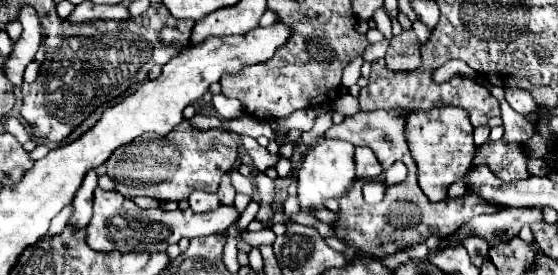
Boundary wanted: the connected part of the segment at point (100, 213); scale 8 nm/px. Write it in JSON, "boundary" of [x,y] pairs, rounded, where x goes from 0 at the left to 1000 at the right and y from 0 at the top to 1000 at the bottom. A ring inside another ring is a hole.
{"boundary":[[[170,691],[167,727],[167,793],[156,822],[156,887],[167,909],[185,916],[267,916],[267,909],[296,909],[303,887],[317,887],[324,865],[364,865],[378,858],[385,844],[407,836],[421,800],[428,793],[428,771],[421,749],[392,749],[382,771],[349,778],[342,756],[335,764],[314,764],[299,771],[289,756],[278,764],[256,764],[238,727],[217,713],[206,691]]]}

